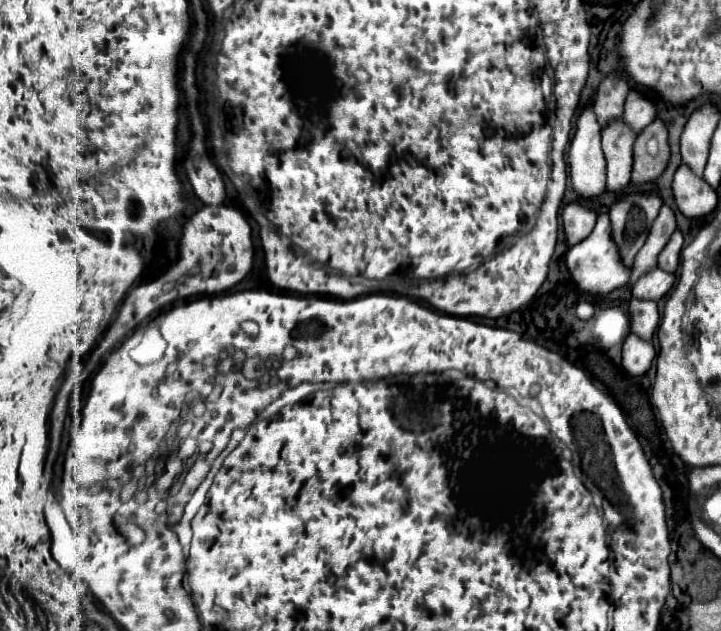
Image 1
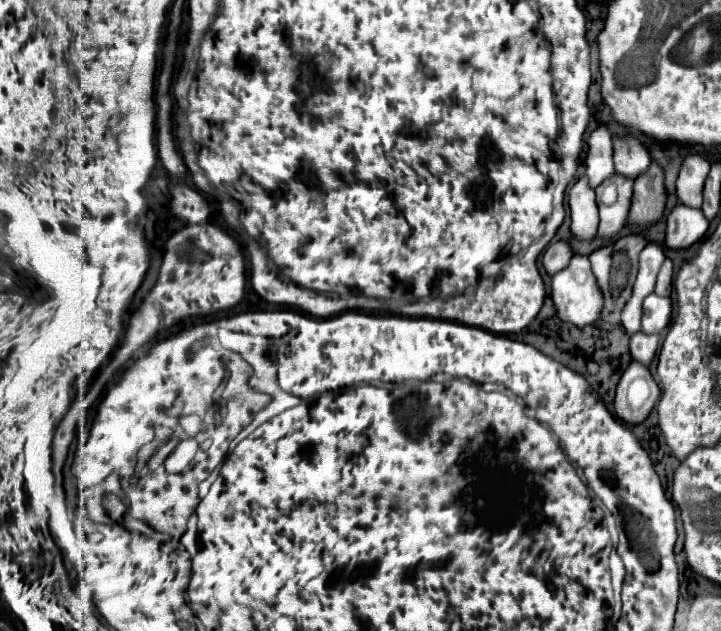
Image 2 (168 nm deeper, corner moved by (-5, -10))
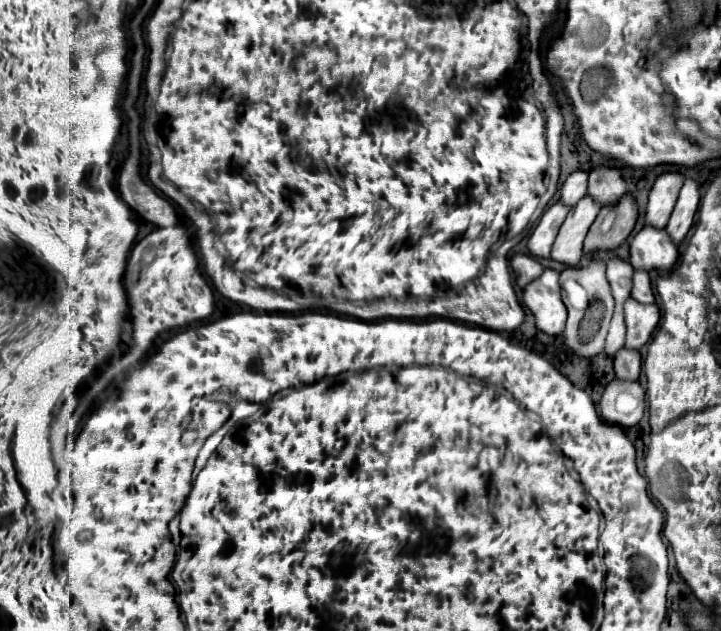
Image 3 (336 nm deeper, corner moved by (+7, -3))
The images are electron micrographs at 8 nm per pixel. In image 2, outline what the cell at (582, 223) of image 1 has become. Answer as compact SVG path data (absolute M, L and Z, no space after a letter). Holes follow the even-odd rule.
M560 240L554 246L548 246L544 250L542 264L544 264L544 268L546 268L548 274L556 274L556 272L560 272L562 268L568 266L568 262L570 262L572 256L574 256L572 244L568 240Z

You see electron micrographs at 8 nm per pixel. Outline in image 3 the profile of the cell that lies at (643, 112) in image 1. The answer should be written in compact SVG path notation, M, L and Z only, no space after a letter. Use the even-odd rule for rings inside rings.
M596 167L590 173L588 179L588 197L598 203L600 207L606 207L608 203L616 203L626 191L626 185L622 181L622 171L616 167Z

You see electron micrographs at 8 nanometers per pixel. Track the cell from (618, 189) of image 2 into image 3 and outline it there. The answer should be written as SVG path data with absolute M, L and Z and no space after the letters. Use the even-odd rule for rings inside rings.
M590 197L580 199L580 203L568 211L564 223L560 225L556 243L552 245L552 251L550 251L550 259L564 263L568 267L576 267L578 261L582 259L584 237L592 225L592 221L596 219L598 211L600 211L600 207L596 203L592 203Z

